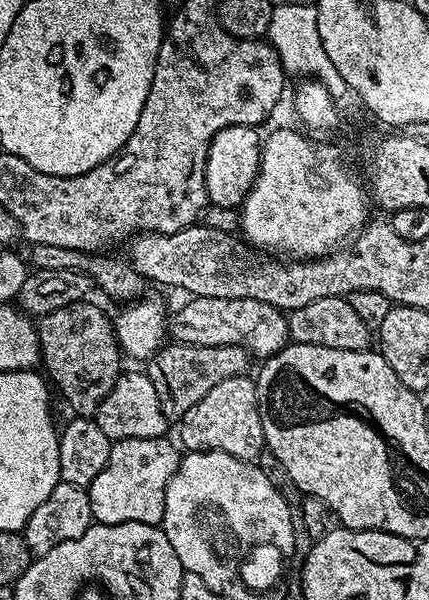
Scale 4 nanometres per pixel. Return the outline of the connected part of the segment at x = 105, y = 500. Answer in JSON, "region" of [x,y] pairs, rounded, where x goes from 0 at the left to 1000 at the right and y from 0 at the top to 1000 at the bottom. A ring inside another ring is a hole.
{"region":[[[392,727],[308,728],[261,737],[245,783],[203,810],[219,870],[275,875],[312,868],[375,875],[385,857],[385,812],[413,790],[417,773],[415,743],[403,743],[394,733]]]}

